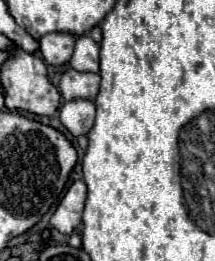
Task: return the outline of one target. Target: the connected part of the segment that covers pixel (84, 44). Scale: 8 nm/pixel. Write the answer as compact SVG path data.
M80 35L76 39L70 67L74 67L76 71L98 71L98 67L100 67L100 45L90 35Z

